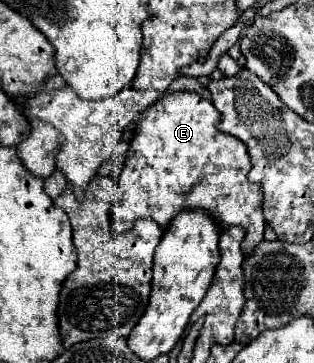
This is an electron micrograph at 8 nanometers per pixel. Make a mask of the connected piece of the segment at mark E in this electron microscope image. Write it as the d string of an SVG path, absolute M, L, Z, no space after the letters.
M187 91L167 93L163 99L159 99L139 115L137 133L127 151L127 161L121 171L121 177L118 180L110 178L102 182L105 183L103 187L109 187L107 191L101 191L101 199L109 203L109 223L111 215L113 233L123 235L133 229L133 223L137 219L145 217L159 223L161 229L167 229L169 223L177 217L177 213L189 209L205 209L217 221L221 231L235 225L247 229L247 235L243 239L243 255L249 257L253 253L253 249L263 241L263 233L267 229L267 221L261 207L261 185L247 181L247 173L251 171L251 159L245 151L245 145L239 139L233 139L231 135L219 135L219 117L221 115L217 115L217 109L211 101Z

